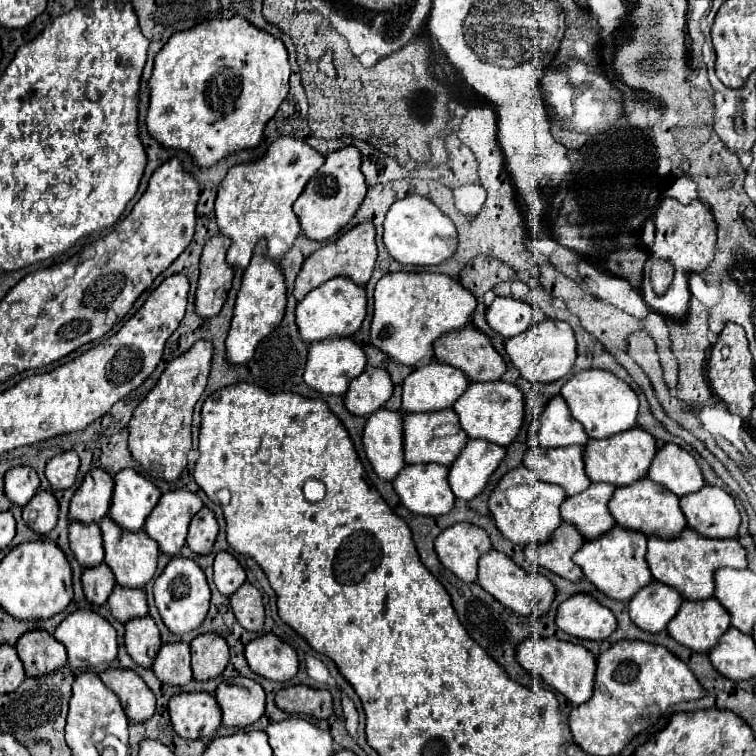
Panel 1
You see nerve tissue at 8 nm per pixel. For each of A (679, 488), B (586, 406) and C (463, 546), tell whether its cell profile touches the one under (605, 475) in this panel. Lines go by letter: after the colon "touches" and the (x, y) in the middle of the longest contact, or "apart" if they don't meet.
A: touches (652, 459)
B: touches (614, 434)
C: apart

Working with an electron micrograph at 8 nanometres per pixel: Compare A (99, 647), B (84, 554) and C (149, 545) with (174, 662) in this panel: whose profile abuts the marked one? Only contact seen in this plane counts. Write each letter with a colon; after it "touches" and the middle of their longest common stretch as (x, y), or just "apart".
A: apart
B: apart
C: apart

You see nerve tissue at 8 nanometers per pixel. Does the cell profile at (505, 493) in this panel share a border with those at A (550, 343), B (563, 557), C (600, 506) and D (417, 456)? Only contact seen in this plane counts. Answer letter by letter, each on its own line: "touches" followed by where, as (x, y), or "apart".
A: apart
B: touches (552, 533)
C: touches (559, 508)
D: apart

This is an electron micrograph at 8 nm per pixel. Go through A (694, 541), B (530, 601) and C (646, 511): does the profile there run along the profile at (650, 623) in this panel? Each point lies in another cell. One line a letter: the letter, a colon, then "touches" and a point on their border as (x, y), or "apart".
A: touches (670, 586)
B: apart
C: apart

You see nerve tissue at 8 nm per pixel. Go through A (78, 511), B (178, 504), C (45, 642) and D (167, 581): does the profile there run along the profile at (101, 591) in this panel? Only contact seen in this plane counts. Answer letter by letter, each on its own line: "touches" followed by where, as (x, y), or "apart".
A: apart
B: apart
C: apart
D: apart

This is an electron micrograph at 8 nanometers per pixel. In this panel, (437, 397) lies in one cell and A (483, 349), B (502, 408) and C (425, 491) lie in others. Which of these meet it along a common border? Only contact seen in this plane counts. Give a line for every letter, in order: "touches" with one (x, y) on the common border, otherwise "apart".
A: touches (455, 367)
B: touches (460, 395)
C: apart

